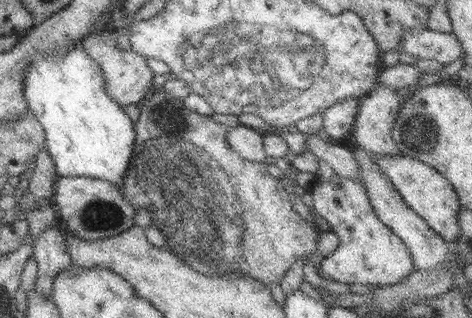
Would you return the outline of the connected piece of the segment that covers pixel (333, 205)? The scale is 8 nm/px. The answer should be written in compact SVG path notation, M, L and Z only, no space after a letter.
M334 172L325 181L315 177L308 186L312 190L313 214L322 216L329 224L329 231L340 239L338 248L321 262L320 271L314 271L322 280L384 287L399 283L416 270L406 244L376 216L362 181Z

